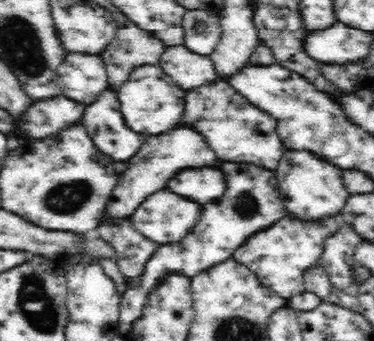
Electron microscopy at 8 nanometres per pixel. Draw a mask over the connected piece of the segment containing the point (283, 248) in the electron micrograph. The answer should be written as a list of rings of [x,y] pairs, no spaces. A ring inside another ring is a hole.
[[[288,214],[247,238],[243,245],[233,252],[232,258],[249,267],[263,287],[288,300],[307,293],[303,281],[306,272],[321,266],[323,247],[327,239],[341,229],[342,224],[343,221],[337,215],[305,220]]]

